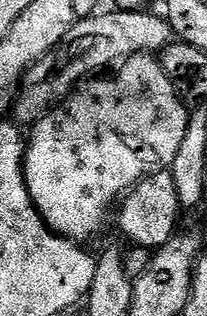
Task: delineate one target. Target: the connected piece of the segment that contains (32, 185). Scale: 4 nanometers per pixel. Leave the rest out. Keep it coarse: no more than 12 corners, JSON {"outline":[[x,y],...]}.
{"outline":[[156,55],[32,125],[46,226],[91,239],[169,170],[190,109]]}

